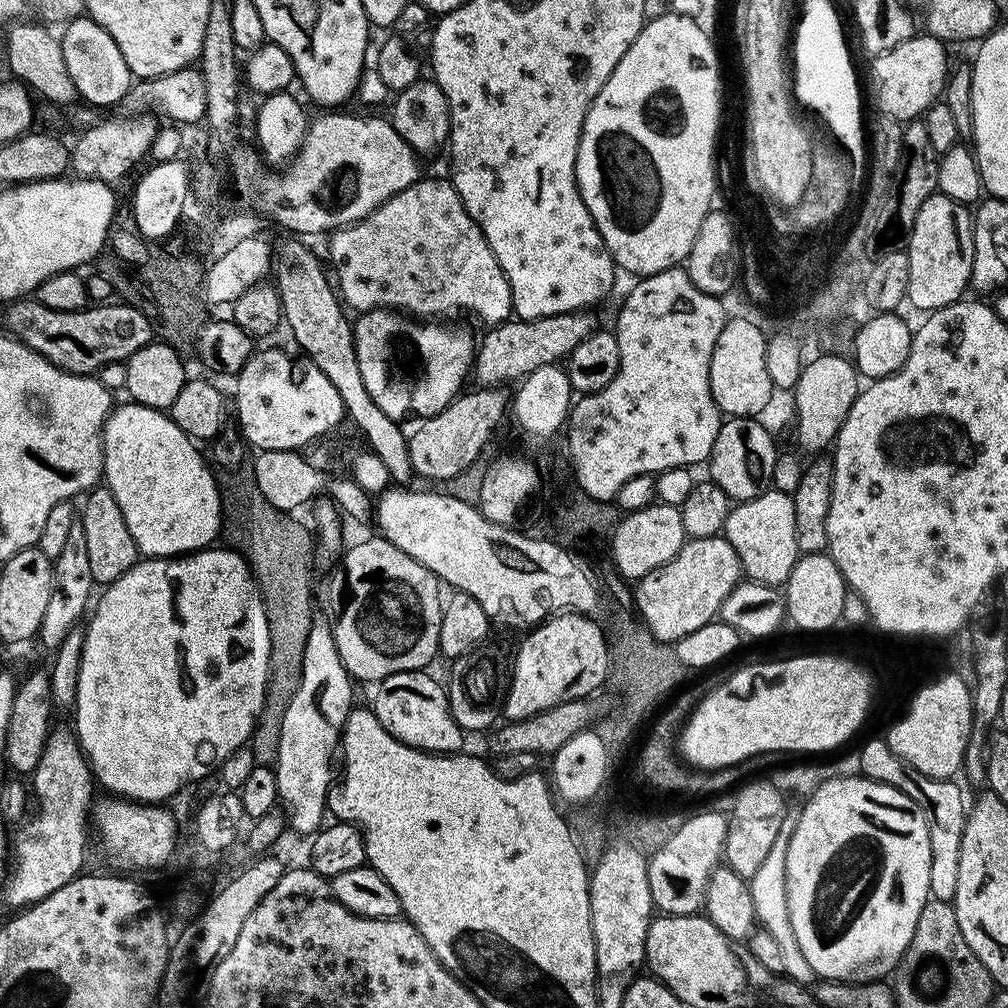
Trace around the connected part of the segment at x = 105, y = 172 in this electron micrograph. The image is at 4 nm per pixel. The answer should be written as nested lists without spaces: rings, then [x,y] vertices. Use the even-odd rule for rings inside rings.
[[[141,115],[129,116],[124,120],[106,120],[102,124],[96,122],[91,126],[83,129],[84,133],[77,138],[76,144],[71,149],[71,171],[80,178],[95,178],[101,182],[113,182],[112,180],[120,180],[140,159],[145,155],[146,157],[151,153],[152,144],[155,142],[157,134],[157,125],[147,124],[147,119]]]

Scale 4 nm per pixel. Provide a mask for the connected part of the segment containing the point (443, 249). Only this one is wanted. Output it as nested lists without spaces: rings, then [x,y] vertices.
[[[447,179],[417,180],[378,206],[365,220],[335,229],[327,240],[328,252],[336,267],[334,280],[343,303],[349,309],[391,306],[416,318],[442,318],[438,316],[458,315],[461,308],[464,312],[473,312],[488,326],[503,324],[513,315],[512,291],[506,274],[502,274],[502,266],[498,266],[498,258],[494,258],[482,230],[470,218],[460,195]]]

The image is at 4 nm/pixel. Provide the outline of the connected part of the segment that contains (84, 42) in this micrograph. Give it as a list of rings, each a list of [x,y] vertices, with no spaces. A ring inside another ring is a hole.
[[[77,18],[65,28],[68,29],[64,36],[59,37],[60,49],[79,99],[89,100],[87,103],[92,106],[121,103],[133,86],[134,77],[126,66],[122,50],[118,50],[118,42],[114,42],[103,26],[90,18]]]

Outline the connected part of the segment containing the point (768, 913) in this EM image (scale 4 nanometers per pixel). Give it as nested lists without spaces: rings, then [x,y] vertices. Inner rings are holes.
[[[784,819],[778,830],[778,838],[774,838],[774,843],[770,846],[762,866],[758,866],[758,871],[754,873],[752,880],[748,881],[748,889],[750,898],[754,898],[754,914],[757,925],[773,935],[782,953],[783,975],[787,976],[789,980],[808,986],[813,983],[814,973],[810,962],[806,962],[806,958],[802,955],[802,949],[798,947],[798,938],[794,938],[794,925],[790,923],[790,906],[786,902],[786,850],[790,846],[790,838],[794,834],[795,825],[795,819]]]

